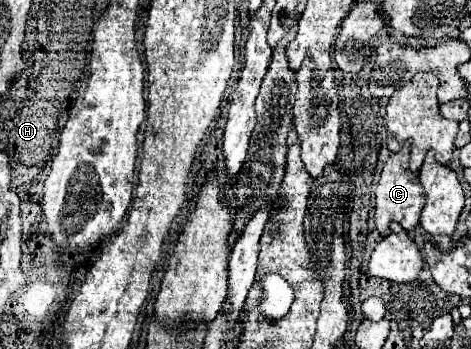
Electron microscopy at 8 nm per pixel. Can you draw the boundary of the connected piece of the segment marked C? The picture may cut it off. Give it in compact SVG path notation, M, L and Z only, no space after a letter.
M400 150L400 152L392 154L382 168L382 176L380 176L380 182L376 188L376 228L382 236L390 234L388 224L392 220L398 222L404 230L412 230L420 220L420 210L424 206L422 186L418 182L418 176L408 170L406 162L408 162L408 150Z

